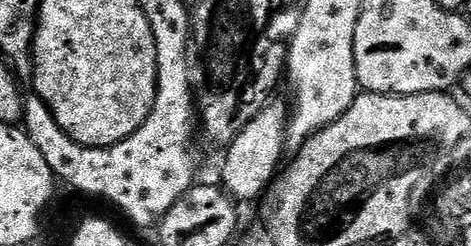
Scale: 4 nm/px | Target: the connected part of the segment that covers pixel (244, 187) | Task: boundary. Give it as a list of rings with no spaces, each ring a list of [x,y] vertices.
[[[269,101],[241,129],[233,143],[227,144],[228,156],[224,159],[222,186],[233,200],[241,201],[240,199],[256,198],[259,200],[278,173],[278,168],[281,166],[280,154],[286,151],[286,132],[290,118],[290,107],[287,102],[276,102]]]

